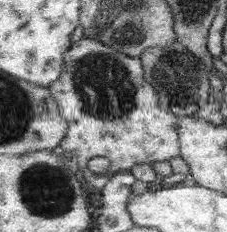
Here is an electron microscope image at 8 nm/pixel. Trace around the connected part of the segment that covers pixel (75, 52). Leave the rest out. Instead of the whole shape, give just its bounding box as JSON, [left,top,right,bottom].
[49,38,181,196]

